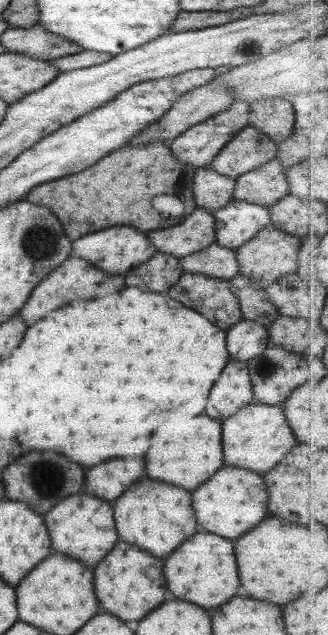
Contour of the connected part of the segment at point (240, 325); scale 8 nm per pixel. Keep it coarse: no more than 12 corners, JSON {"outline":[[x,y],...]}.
{"outline":[[242,318],[226,330],[231,360],[245,363],[269,346],[267,329]]}

